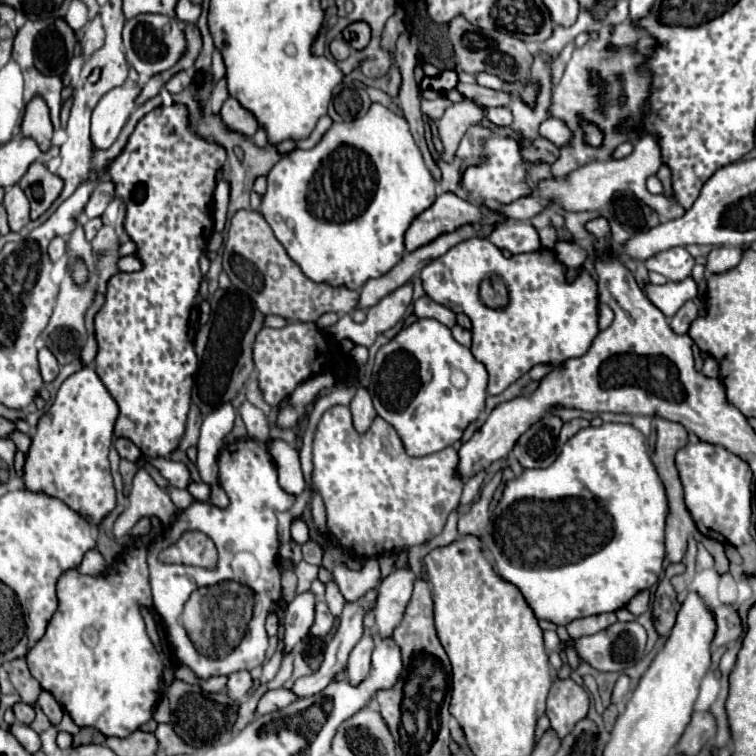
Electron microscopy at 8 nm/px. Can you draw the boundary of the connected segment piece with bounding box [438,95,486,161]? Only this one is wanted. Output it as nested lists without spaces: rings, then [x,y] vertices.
[[[466,95],[462,101],[456,101],[446,109],[442,119],[438,121],[438,131],[440,131],[442,143],[444,143],[442,157],[446,161],[452,161],[466,129],[484,119],[484,109],[486,109],[484,105],[480,105],[478,101],[474,101],[472,97],[466,97]]]

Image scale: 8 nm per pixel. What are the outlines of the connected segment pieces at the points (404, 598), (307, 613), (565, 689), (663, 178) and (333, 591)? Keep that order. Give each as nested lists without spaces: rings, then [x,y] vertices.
[[[398,569],[380,583],[374,613],[376,613],[376,627],[382,639],[390,637],[392,631],[400,625],[406,605],[410,603],[414,579],[416,579],[414,571]]]
[[[312,591],[296,595],[284,611],[284,655],[290,653],[300,641],[304,641],[314,623],[314,603]]]
[[[554,677],[552,689],[548,695],[546,715],[550,719],[550,729],[562,739],[578,721],[588,715],[590,699],[584,687],[574,683],[572,679]]]
[[[664,164],[661,165],[660,169],[657,172],[657,177],[661,181],[664,188],[664,195],[670,197],[673,194],[672,191],[672,182],[671,182],[671,171]]]
[[[326,583],[326,603],[328,603],[328,607],[330,607],[330,611],[332,611],[334,617],[340,617],[342,615],[342,609],[344,609],[346,601],[340,595],[336,583]]]

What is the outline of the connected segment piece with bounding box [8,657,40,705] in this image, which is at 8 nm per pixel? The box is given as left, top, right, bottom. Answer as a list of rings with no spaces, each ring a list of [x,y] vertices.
[[[18,657],[18,659],[14,659],[14,661],[8,663],[8,675],[10,675],[10,681],[12,681],[12,685],[16,687],[18,695],[22,697],[22,701],[28,703],[28,705],[36,703],[38,693],[40,693],[40,685],[38,685],[38,681],[30,675],[24,657]]]

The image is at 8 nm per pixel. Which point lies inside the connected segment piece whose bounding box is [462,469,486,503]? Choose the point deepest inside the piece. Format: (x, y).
(472, 488)

